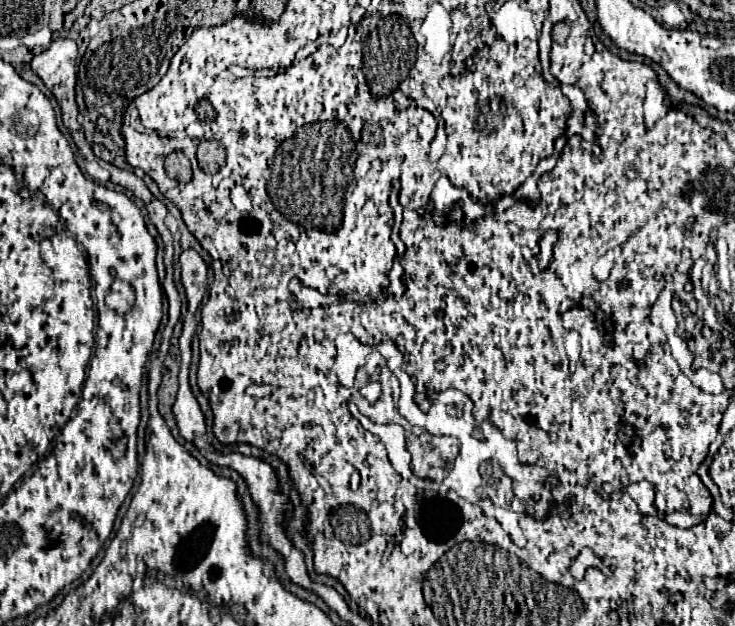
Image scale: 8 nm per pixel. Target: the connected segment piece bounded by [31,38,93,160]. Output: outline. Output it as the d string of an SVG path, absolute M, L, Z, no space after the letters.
M57 38L51 42L51 46L47 50L43 50L41 54L37 54L31 62L31 70L45 82L45 86L53 92L53 96L57 98L59 106L61 106L61 112L63 112L63 124L69 128L71 136L73 136L73 142L75 146L79 148L79 152L87 158L87 160L93 160L93 150L91 146L87 144L85 136L83 136L83 130L81 126L77 124L77 104L75 104L75 84L77 84L77 44L75 40L71 38Z

